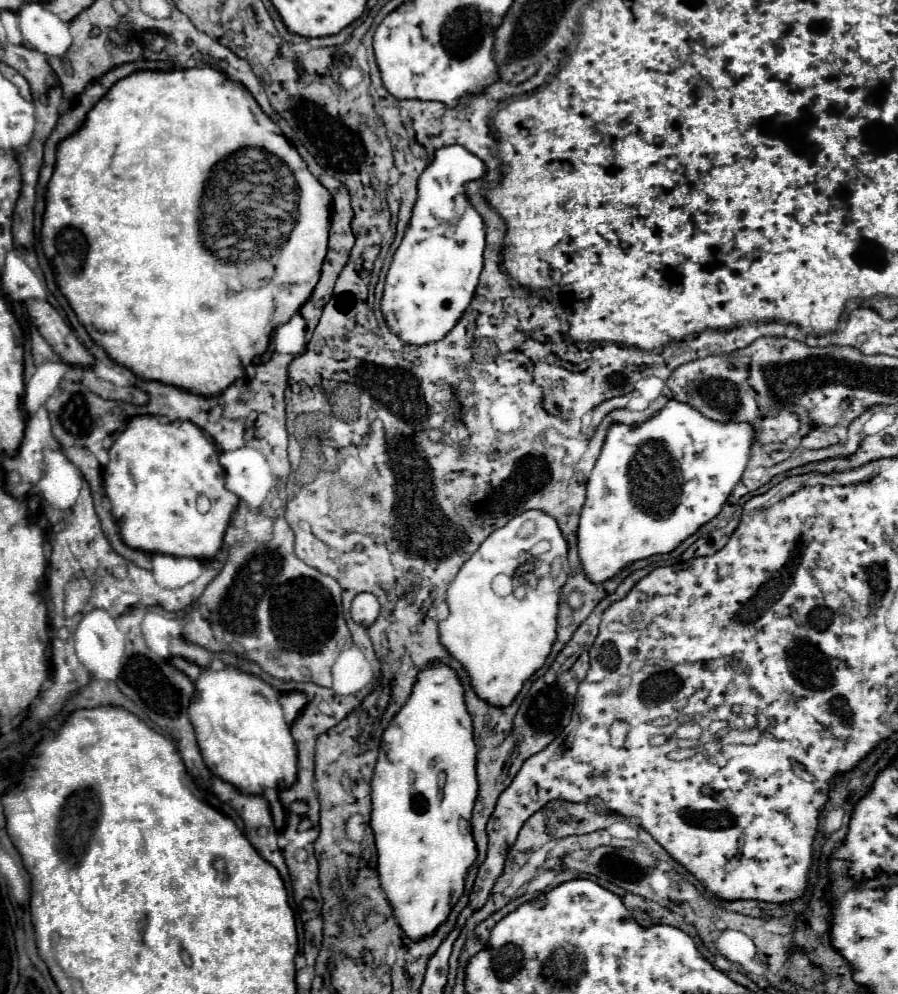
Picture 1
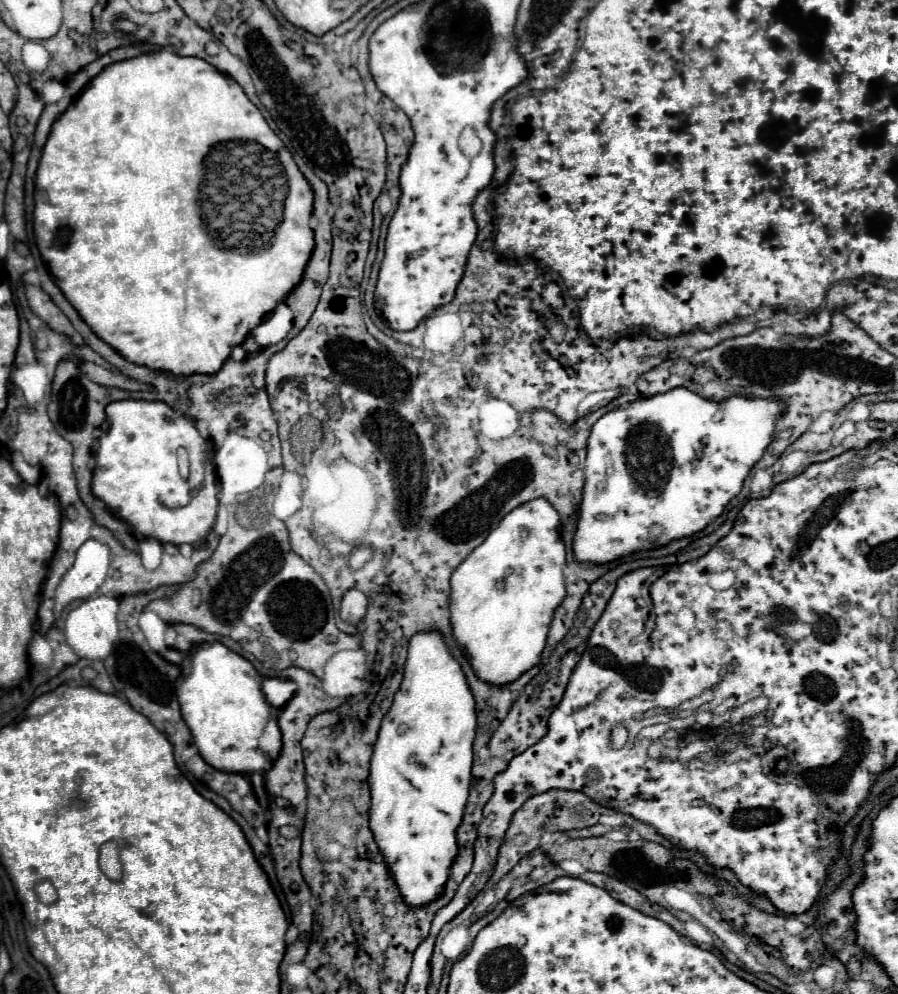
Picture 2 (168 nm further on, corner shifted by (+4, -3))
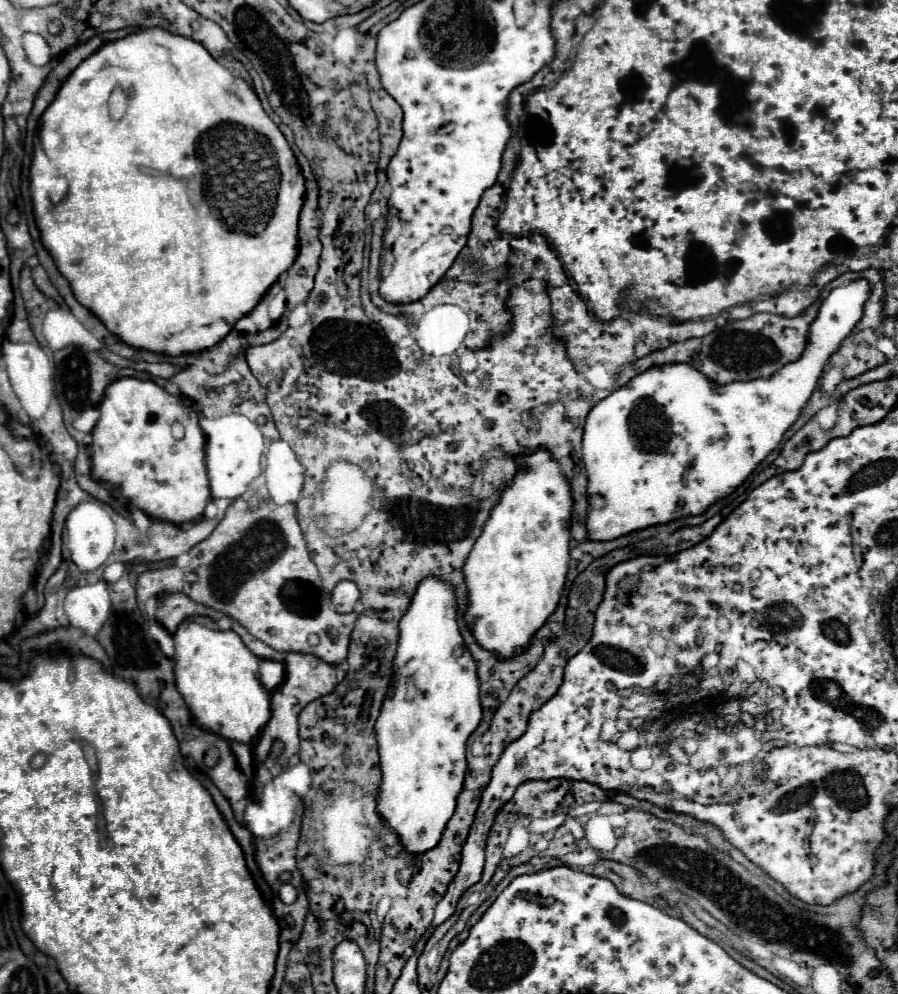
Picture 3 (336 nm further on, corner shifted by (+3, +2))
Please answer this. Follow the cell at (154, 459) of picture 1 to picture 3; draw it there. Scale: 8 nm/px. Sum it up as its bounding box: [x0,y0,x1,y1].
[91,378,211,524]

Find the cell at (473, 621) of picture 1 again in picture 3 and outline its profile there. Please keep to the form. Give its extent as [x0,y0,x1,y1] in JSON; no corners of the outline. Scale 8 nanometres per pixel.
[463,450,573,658]

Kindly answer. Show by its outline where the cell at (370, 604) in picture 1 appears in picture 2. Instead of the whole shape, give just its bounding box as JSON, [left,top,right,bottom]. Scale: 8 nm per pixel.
[340,589,368,625]

